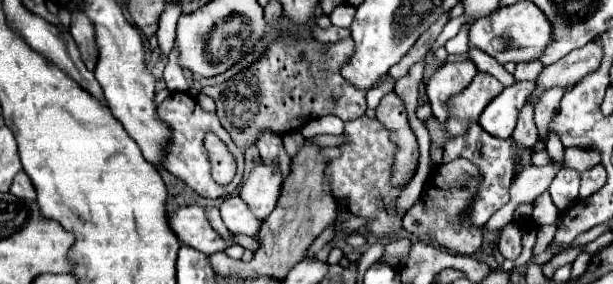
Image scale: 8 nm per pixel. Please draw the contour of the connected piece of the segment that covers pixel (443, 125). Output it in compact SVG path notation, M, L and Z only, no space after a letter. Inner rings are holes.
M476 73L472 83L464 91L450 97L446 121L438 121L434 115L424 121L432 145L444 149L448 139L464 137L470 123L478 123L484 107L502 91L502 83L498 83L498 79L494 79L490 73Z

